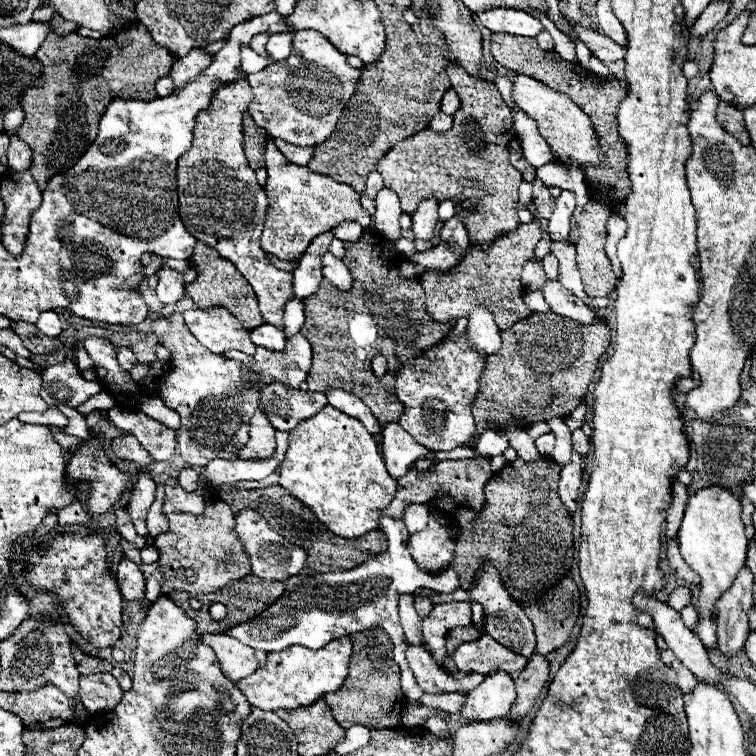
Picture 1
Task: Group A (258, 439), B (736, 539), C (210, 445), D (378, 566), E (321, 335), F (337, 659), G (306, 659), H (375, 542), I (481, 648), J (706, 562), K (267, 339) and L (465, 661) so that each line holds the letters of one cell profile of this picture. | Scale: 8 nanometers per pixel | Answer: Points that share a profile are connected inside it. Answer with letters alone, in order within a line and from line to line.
A
B J
C
D
E
F G
H
I L
K

